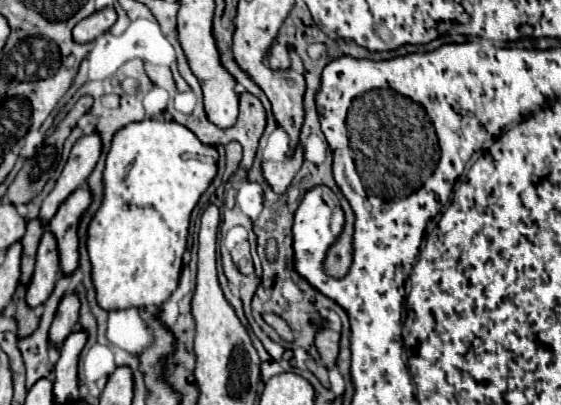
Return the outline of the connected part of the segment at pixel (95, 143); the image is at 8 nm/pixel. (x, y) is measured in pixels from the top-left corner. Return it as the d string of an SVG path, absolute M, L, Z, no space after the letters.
M97 133L85 135L73 145L71 155L67 159L67 165L65 165L61 177L55 183L55 189L45 197L45 201L43 201L41 209L39 209L39 221L41 221L41 225L45 229L47 229L49 221L51 221L51 217L57 213L59 205L75 189L79 189L87 181L87 177L91 175L99 155L101 155L101 139L99 139Z

